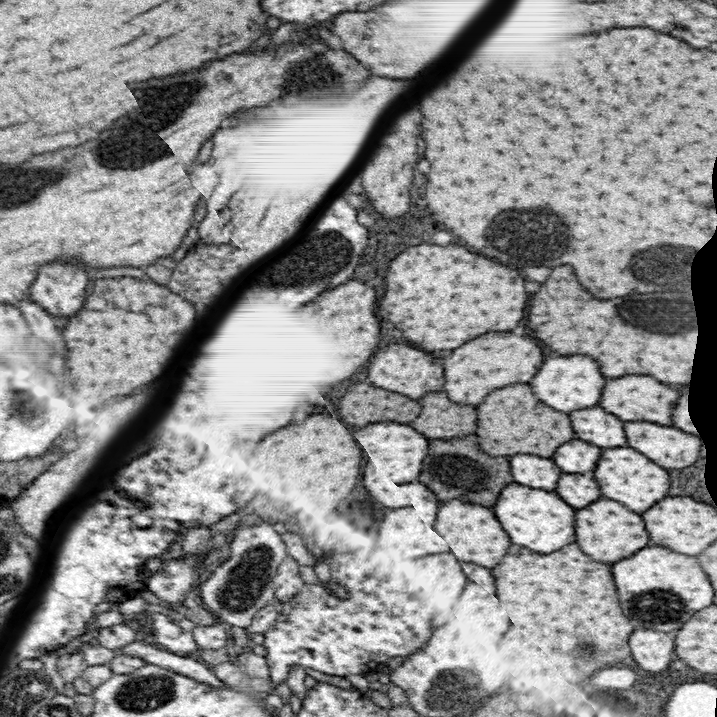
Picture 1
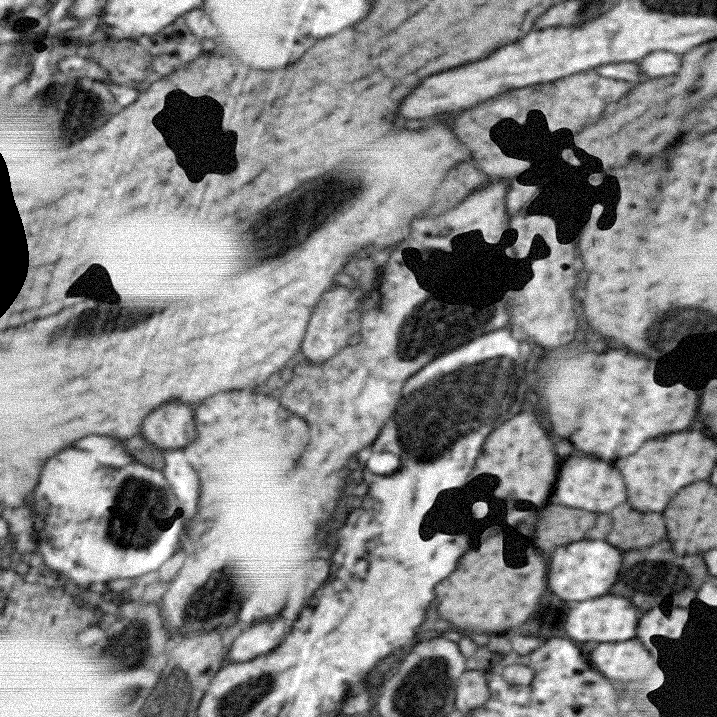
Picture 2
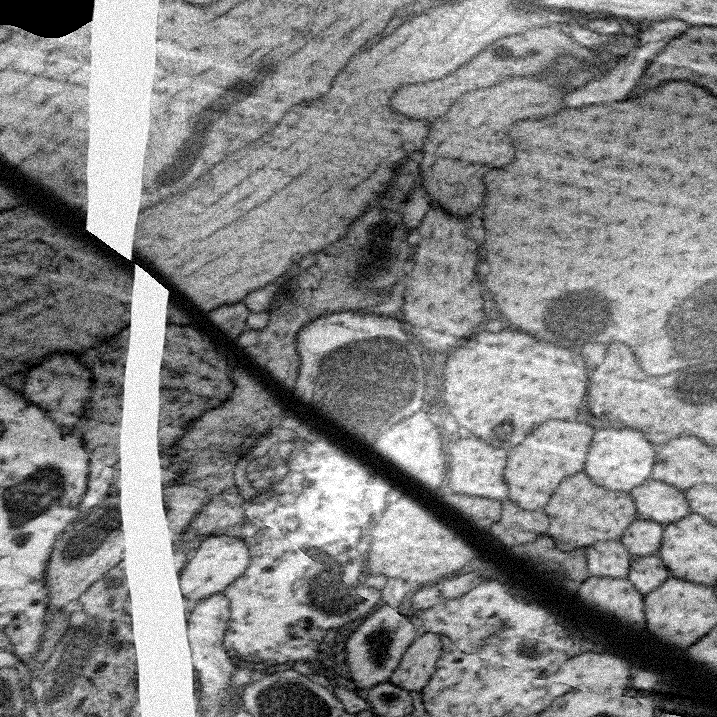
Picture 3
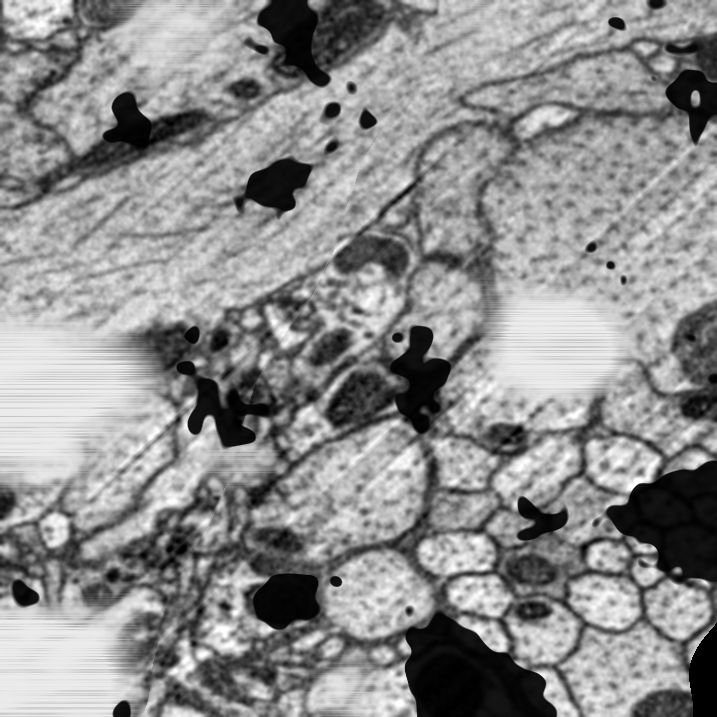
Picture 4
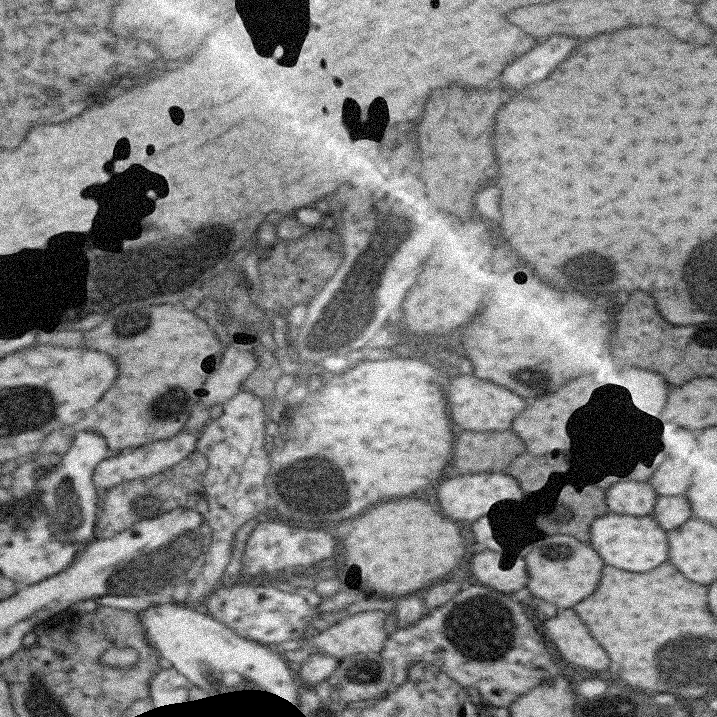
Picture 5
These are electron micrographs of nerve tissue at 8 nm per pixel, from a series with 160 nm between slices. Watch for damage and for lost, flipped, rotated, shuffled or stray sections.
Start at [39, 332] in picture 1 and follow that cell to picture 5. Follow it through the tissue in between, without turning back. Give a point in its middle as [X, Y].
[68, 497]

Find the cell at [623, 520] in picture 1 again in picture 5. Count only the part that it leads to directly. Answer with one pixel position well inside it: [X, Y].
[702, 553]

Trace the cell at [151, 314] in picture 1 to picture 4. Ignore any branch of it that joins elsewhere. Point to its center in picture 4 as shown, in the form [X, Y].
[131, 432]

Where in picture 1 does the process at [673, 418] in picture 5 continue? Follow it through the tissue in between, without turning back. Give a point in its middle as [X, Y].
[637, 398]

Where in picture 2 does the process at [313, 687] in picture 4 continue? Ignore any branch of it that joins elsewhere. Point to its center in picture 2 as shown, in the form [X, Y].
[473, 693]

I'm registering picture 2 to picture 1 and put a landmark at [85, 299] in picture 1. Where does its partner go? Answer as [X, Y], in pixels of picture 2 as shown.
[203, 410]

